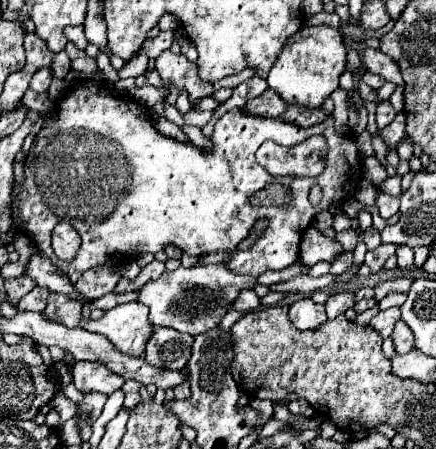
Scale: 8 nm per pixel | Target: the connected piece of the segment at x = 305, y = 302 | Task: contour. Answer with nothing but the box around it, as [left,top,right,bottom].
[290,298,328,330]

